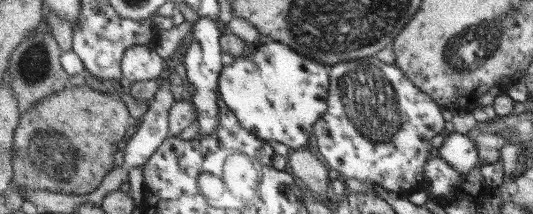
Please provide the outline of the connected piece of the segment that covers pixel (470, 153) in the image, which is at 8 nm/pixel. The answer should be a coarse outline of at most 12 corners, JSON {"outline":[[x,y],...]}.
{"outline":[[445,134],[436,152],[467,174],[480,163],[477,142]]}

